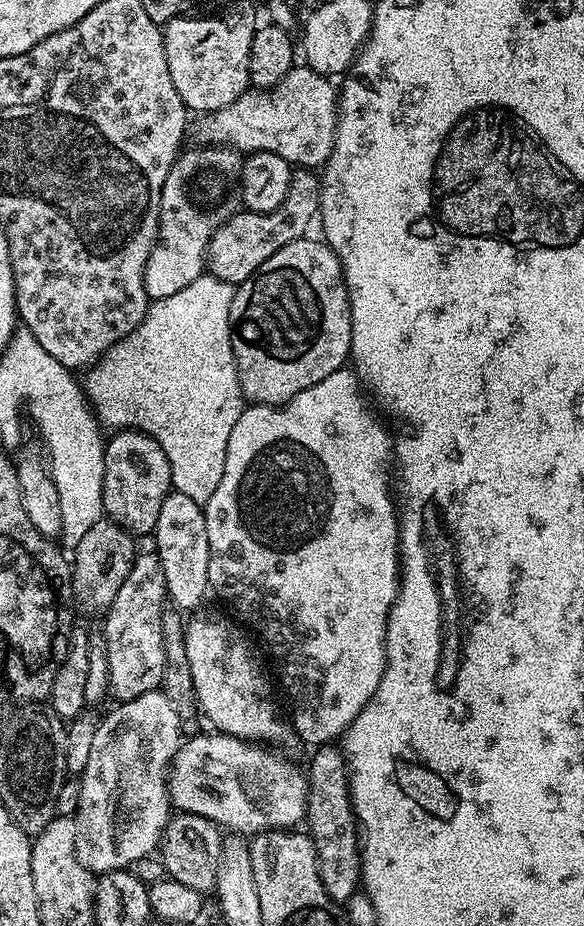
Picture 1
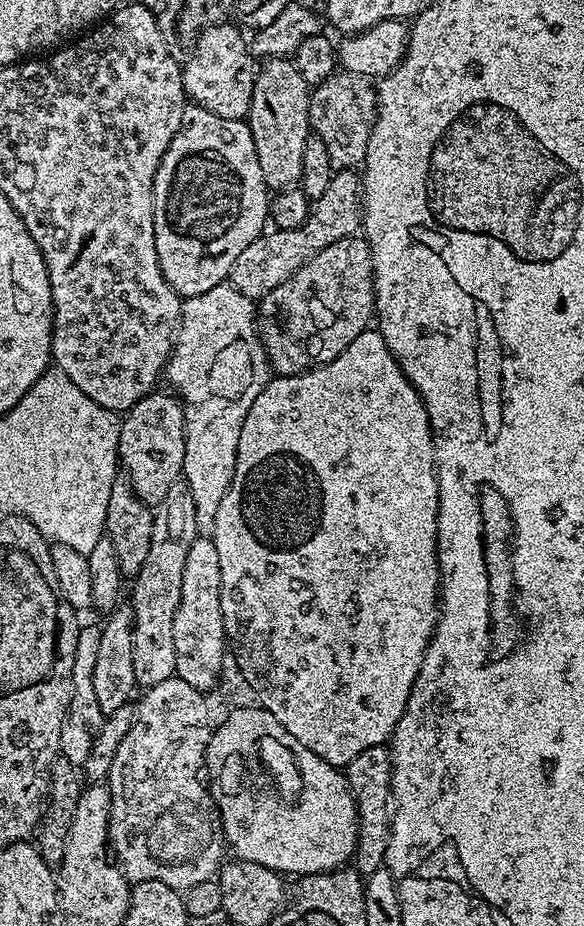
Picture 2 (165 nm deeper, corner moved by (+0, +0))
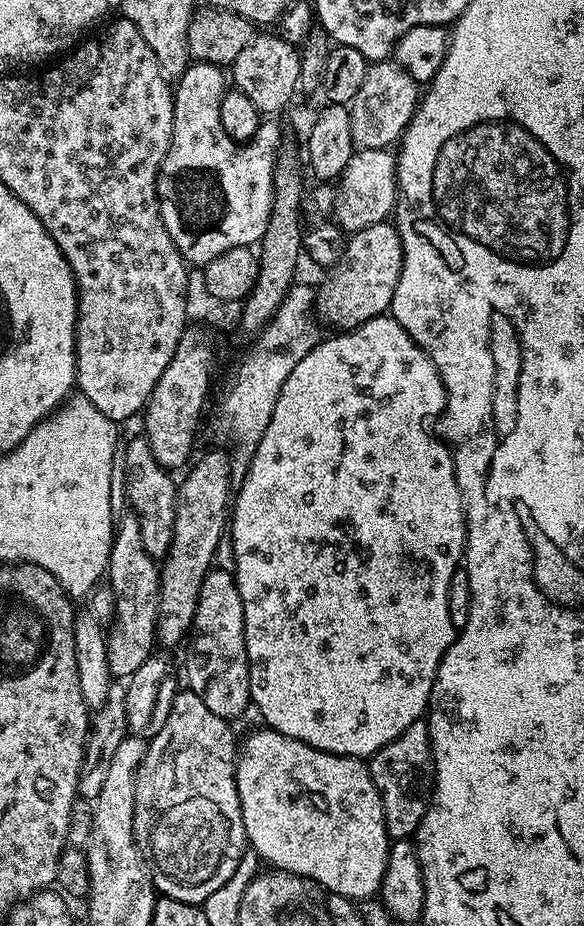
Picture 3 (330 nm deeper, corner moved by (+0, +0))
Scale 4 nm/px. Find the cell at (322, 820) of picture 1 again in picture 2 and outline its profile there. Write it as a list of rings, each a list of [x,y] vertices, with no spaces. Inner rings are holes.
[[[385,745],[370,746],[370,750],[362,750],[358,758],[354,758],[346,766],[348,784],[352,787],[352,797],[356,799],[356,815],[358,831],[356,833],[356,851],[354,867],[361,877],[366,878],[380,868],[385,867],[388,834],[392,831],[392,754]]]

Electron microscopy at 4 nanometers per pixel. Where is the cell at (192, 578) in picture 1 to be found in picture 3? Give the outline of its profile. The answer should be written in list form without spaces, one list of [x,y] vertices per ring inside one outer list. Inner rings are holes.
[[[213,567],[202,582],[202,590],[198,594],[198,606],[192,619],[191,640],[187,645],[188,661],[184,664],[184,672],[188,675],[187,687],[202,702],[206,702],[209,710],[231,721],[232,716],[240,716],[244,707],[250,704],[250,678],[248,677],[248,659],[246,658],[246,642],[244,641],[244,615],[242,614],[242,594],[238,594],[236,577],[227,567]]]

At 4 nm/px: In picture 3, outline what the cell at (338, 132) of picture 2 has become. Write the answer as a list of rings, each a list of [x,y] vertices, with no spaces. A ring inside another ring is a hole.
[[[391,59],[373,63],[368,69],[365,81],[357,96],[353,98],[348,108],[350,118],[350,130],[354,134],[354,145],[363,148],[385,148],[395,145],[403,137],[404,129],[412,123],[412,116],[416,113],[417,103],[422,95],[421,85],[416,83],[406,70],[402,70],[399,64]]]

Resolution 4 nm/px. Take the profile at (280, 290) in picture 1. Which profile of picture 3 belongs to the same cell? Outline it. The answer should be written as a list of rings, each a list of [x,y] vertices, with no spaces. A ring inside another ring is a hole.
[[[385,222],[351,233],[344,245],[344,255],[339,264],[335,265],[327,273],[324,285],[316,292],[314,305],[315,315],[321,325],[329,324],[332,330],[347,330],[362,326],[375,316],[383,316],[391,309],[394,290],[398,286],[398,278],[402,274],[402,262],[404,261],[404,243],[398,234],[395,223]]]

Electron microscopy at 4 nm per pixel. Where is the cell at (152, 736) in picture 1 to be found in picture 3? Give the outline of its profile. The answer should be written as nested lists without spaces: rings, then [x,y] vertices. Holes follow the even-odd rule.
[[[180,690],[177,692],[170,706],[169,717],[149,740],[148,749],[144,755],[144,761],[140,764],[140,769],[136,775],[136,789],[134,790],[134,834],[136,835],[136,845],[142,854],[144,864],[148,868],[148,877],[152,880],[152,885],[156,887],[160,896],[169,896],[175,900],[181,900],[187,904],[197,906],[203,905],[206,900],[212,898],[216,891],[223,886],[234,870],[238,867],[239,859],[242,858],[246,849],[244,839],[244,823],[242,822],[242,806],[238,798],[238,786],[236,785],[236,758],[238,755],[238,736],[232,733],[233,725],[227,720],[223,720],[214,710],[206,707],[206,702],[198,698],[191,690]]]

